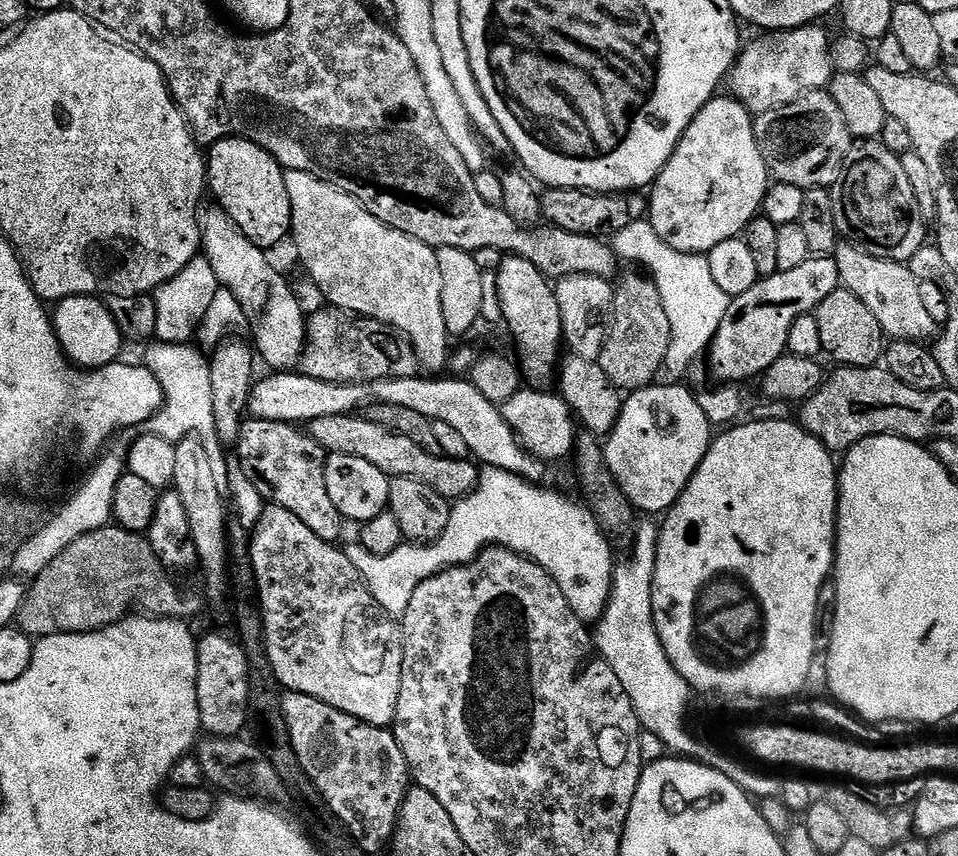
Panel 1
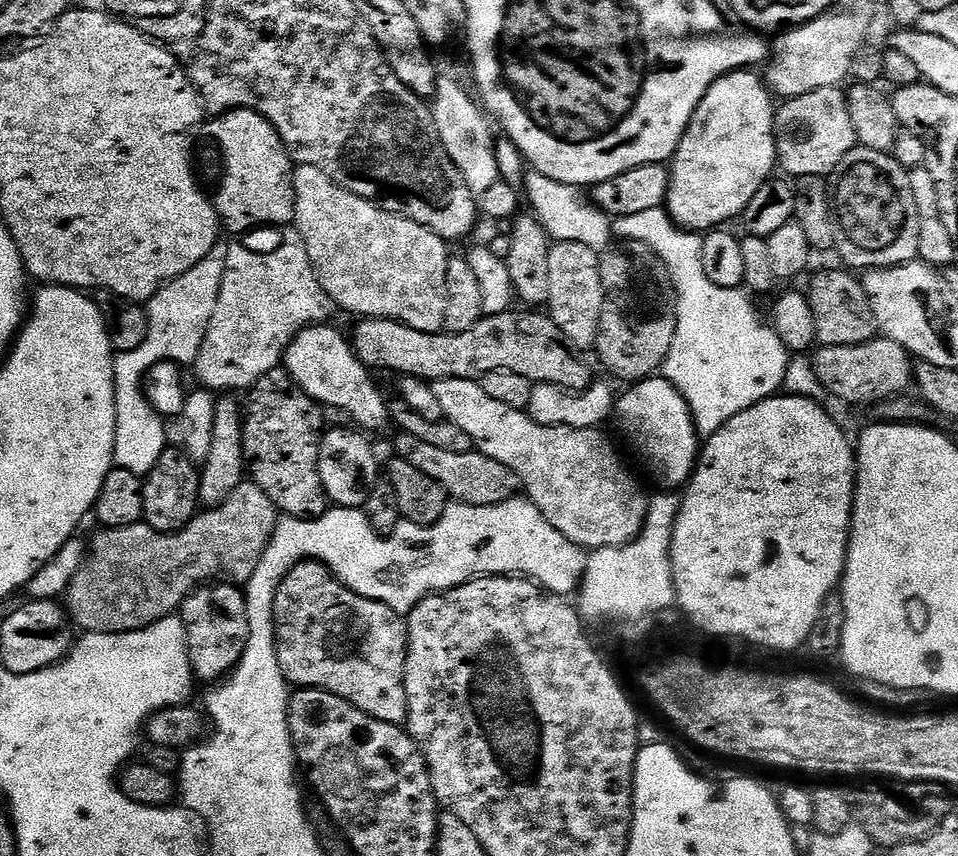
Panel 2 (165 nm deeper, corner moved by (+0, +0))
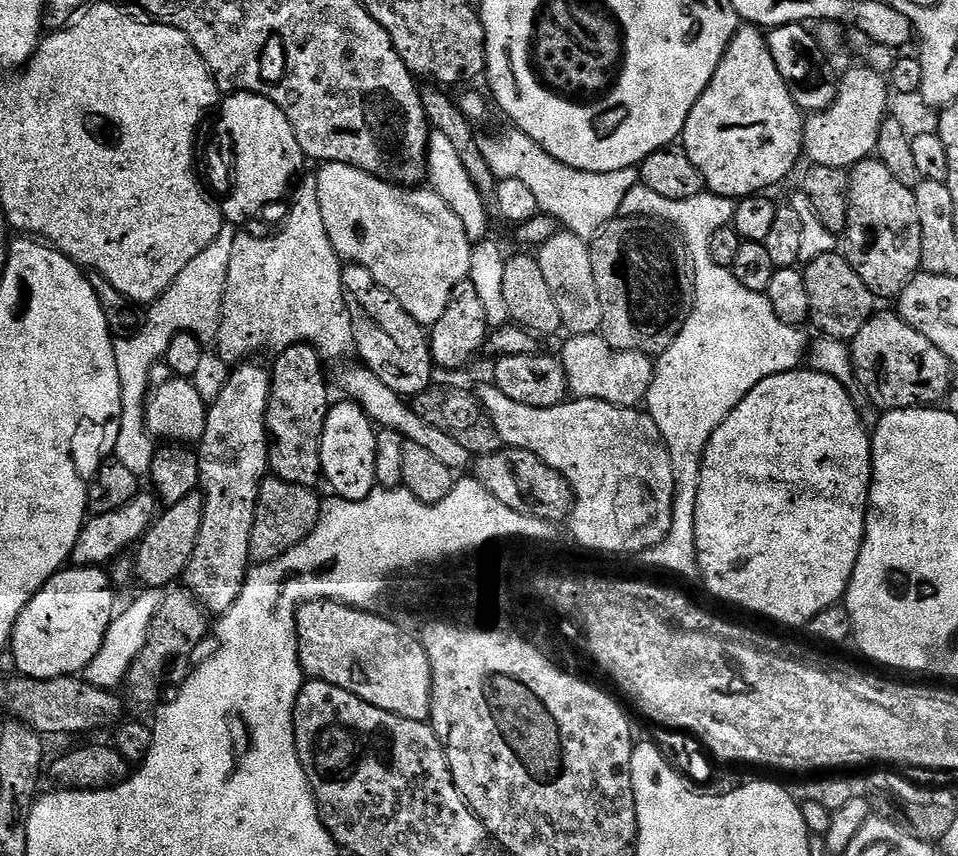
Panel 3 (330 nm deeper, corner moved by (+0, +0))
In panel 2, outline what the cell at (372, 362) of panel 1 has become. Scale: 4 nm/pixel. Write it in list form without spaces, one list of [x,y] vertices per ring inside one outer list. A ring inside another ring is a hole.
[[[509,310],[498,313],[496,316],[485,316],[483,320],[470,326],[470,330],[461,332],[450,332],[441,330],[439,332],[423,332],[414,330],[405,324],[399,324],[396,320],[378,320],[375,318],[364,318],[353,332],[350,332],[350,343],[356,352],[356,357],[369,369],[389,368],[392,372],[400,372],[404,376],[417,376],[420,380],[435,382],[437,380],[459,380],[479,381],[490,370],[514,370],[514,374],[522,374],[522,378],[532,381],[533,384],[553,384],[559,388],[566,388],[569,392],[583,392],[585,388],[594,383],[592,368],[583,360],[581,349],[575,348],[558,330],[551,316],[540,310],[520,310],[516,312]]]

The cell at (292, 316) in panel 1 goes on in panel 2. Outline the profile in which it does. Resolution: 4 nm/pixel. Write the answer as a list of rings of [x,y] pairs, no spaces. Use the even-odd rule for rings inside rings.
[[[327,323],[313,324],[300,331],[284,351],[283,368],[287,370],[288,377],[317,404],[349,412],[353,420],[351,423],[365,433],[382,431],[390,424],[389,401],[384,400],[379,386],[372,381],[373,373],[368,365],[356,357],[349,337],[345,333],[343,336],[336,328],[328,327]]]

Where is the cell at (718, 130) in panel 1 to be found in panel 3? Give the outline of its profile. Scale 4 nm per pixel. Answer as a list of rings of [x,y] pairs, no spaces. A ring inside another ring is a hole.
[[[740,26],[722,62],[718,62],[714,78],[710,78],[706,90],[686,118],[682,147],[699,170],[707,191],[739,201],[746,196],[767,193],[772,190],[768,188],[782,183],[795,170],[804,150],[805,119],[805,113],[794,102],[792,89],[782,78],[770,54],[765,33],[755,26]]]

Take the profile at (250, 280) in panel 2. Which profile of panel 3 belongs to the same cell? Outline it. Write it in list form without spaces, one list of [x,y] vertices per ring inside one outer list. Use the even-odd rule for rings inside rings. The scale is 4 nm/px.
[[[308,178],[298,188],[295,189],[296,201],[288,212],[288,221],[281,232],[276,232],[273,236],[238,234],[234,238],[230,274],[226,274],[222,318],[214,341],[215,351],[230,366],[251,361],[259,357],[256,356],[259,352],[279,354],[295,344],[308,344],[328,362],[340,360],[347,352],[353,351],[352,323],[342,286],[342,261],[330,242],[330,234],[326,234],[326,222],[322,222],[316,181]]]

